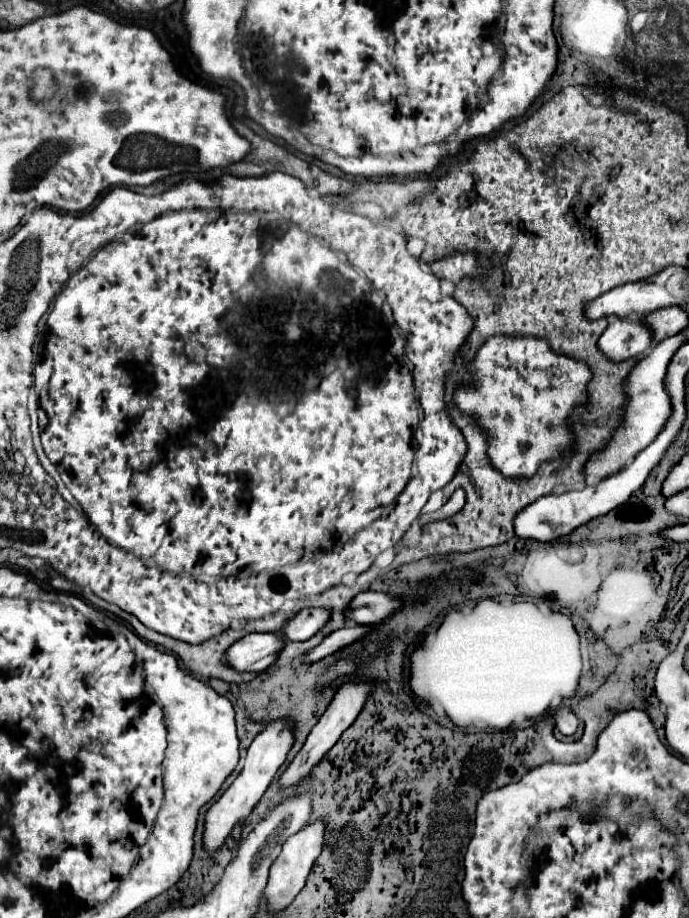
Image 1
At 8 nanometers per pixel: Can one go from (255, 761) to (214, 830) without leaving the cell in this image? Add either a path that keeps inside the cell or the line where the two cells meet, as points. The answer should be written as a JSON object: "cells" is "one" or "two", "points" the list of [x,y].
{"cells":"one","points":[[228,813]]}

